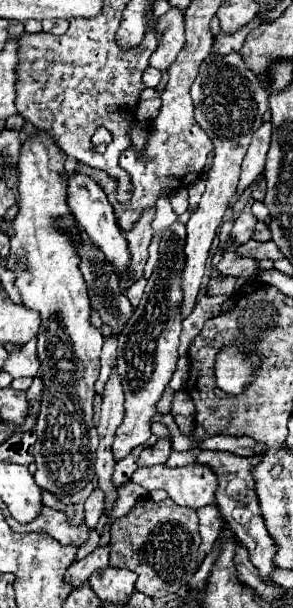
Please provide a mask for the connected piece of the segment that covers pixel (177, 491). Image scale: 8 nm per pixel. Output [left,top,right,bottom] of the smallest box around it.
[131,465,217,509]

